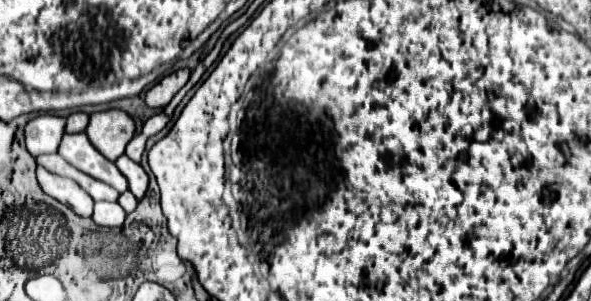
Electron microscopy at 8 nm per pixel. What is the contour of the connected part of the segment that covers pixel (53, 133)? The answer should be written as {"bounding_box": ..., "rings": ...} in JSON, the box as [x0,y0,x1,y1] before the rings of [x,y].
{"bounding_box":[25,114,65,156],"rings":[[[41,114],[27,122],[25,126],[25,142],[31,156],[57,152],[61,136],[65,128],[65,118],[53,114]]]}

